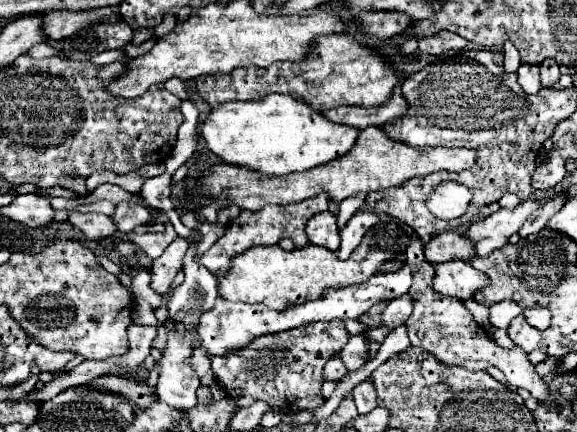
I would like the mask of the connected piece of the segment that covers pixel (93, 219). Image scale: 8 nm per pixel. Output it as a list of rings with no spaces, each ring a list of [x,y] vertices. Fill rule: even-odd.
[[[71,212],[69,222],[79,228],[89,240],[97,240],[97,238],[107,238],[113,236],[117,232],[117,226],[113,222],[113,218],[105,216],[105,214],[81,214],[81,212]]]

